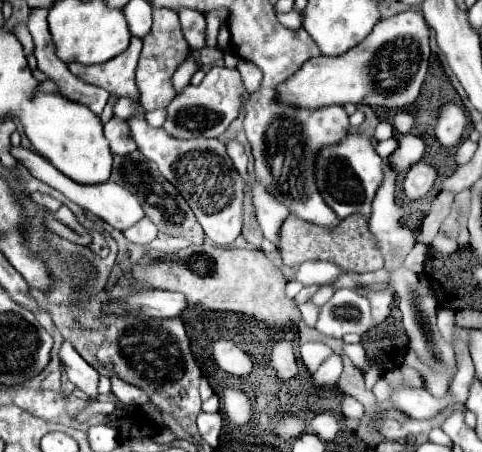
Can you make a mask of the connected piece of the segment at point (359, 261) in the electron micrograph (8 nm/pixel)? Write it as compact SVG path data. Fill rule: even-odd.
M289 215L281 231L281 257L283 263L289 267L301 265L305 261L329 261L341 267L343 271L353 271L353 273L383 269L381 251L377 249L375 239L369 231L369 223L363 217L347 217L339 223L339 227L335 227L335 231L325 231L325 227L315 227L313 223ZM309 255L319 255L319 257L309 257Z

